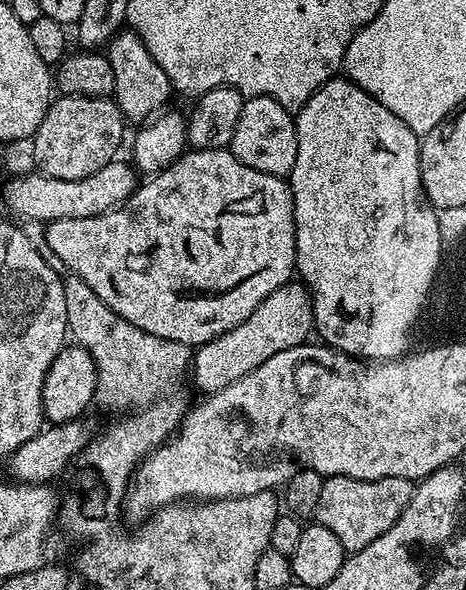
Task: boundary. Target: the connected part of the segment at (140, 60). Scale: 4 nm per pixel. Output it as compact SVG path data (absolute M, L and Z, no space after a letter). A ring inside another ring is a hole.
M121 30L108 41L106 55L110 67L114 70L114 90L112 96L125 121L140 120L147 122L157 114L165 111L167 102L174 96L174 89L170 78L166 78L166 70L154 62L150 50L140 41L139 36L131 30Z

